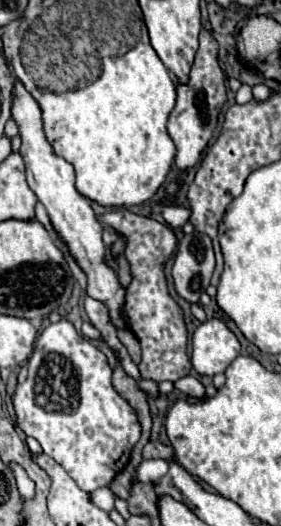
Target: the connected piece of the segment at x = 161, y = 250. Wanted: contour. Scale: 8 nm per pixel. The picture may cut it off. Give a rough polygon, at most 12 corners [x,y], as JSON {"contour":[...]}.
{"contour":[[118,209],[132,283],[124,317],[142,345],[144,379],[192,371],[188,331],[164,263],[168,225]]}

